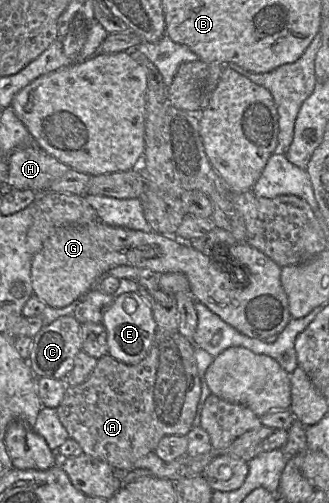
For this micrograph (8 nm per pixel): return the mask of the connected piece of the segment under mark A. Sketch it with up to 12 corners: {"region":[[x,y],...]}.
{"region":[[156,332],[108,354],[56,408],[82,454],[130,471],[186,436],[201,394],[195,345]]}

